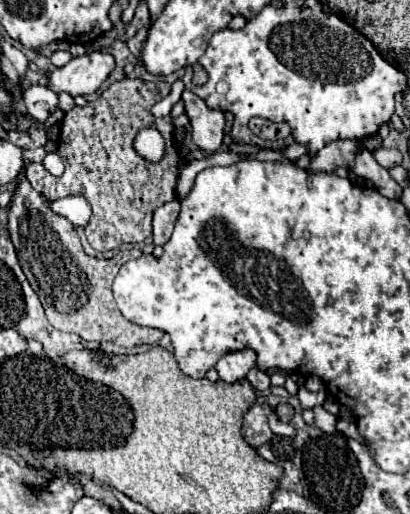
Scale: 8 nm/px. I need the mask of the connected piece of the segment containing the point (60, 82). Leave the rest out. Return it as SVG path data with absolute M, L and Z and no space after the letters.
M92 52L82 58L72 58L66 66L48 74L46 86L54 92L68 92L70 96L88 96L114 70L114 58L106 52Z

